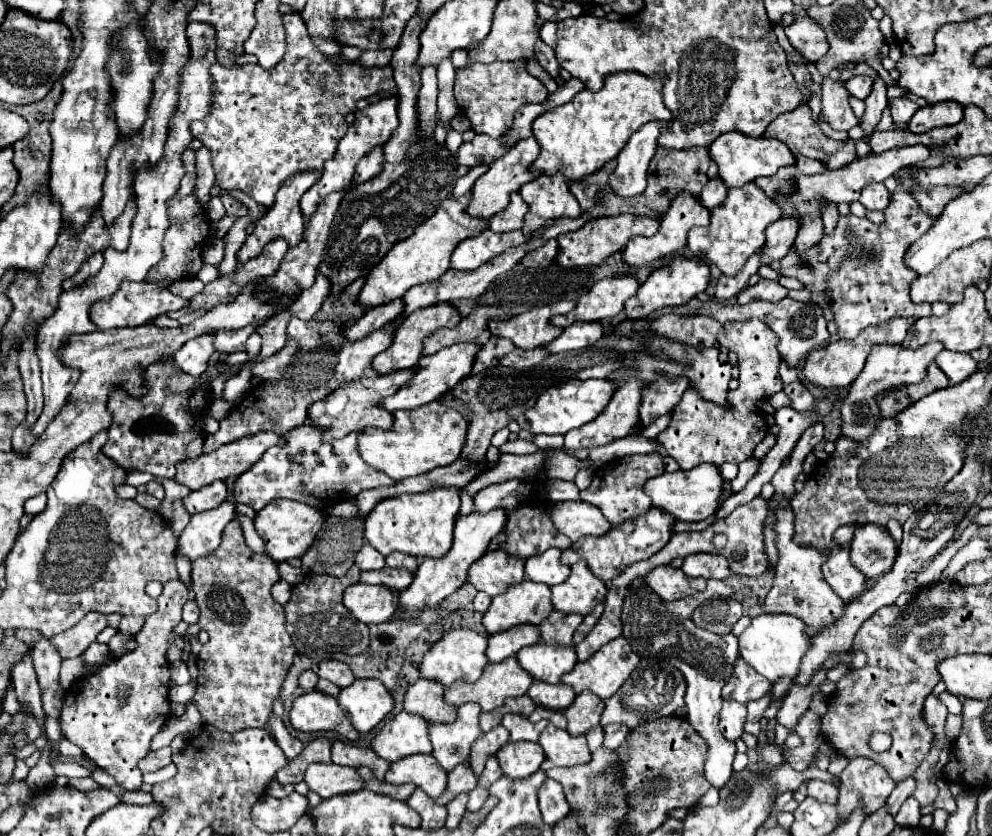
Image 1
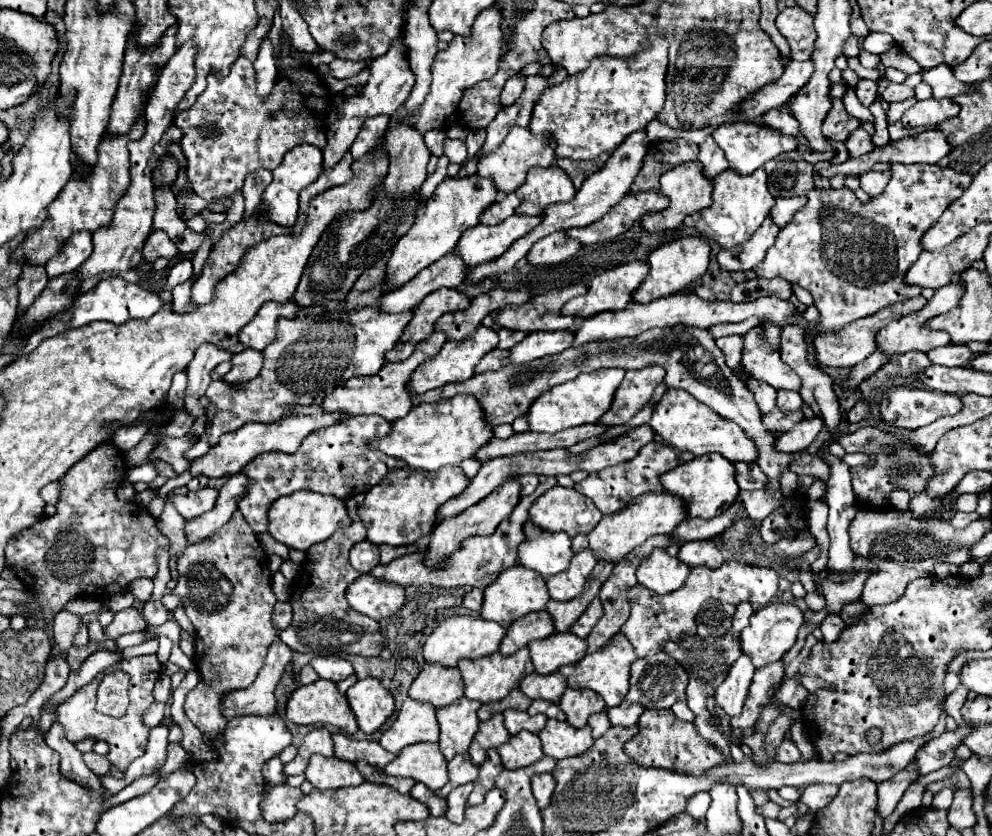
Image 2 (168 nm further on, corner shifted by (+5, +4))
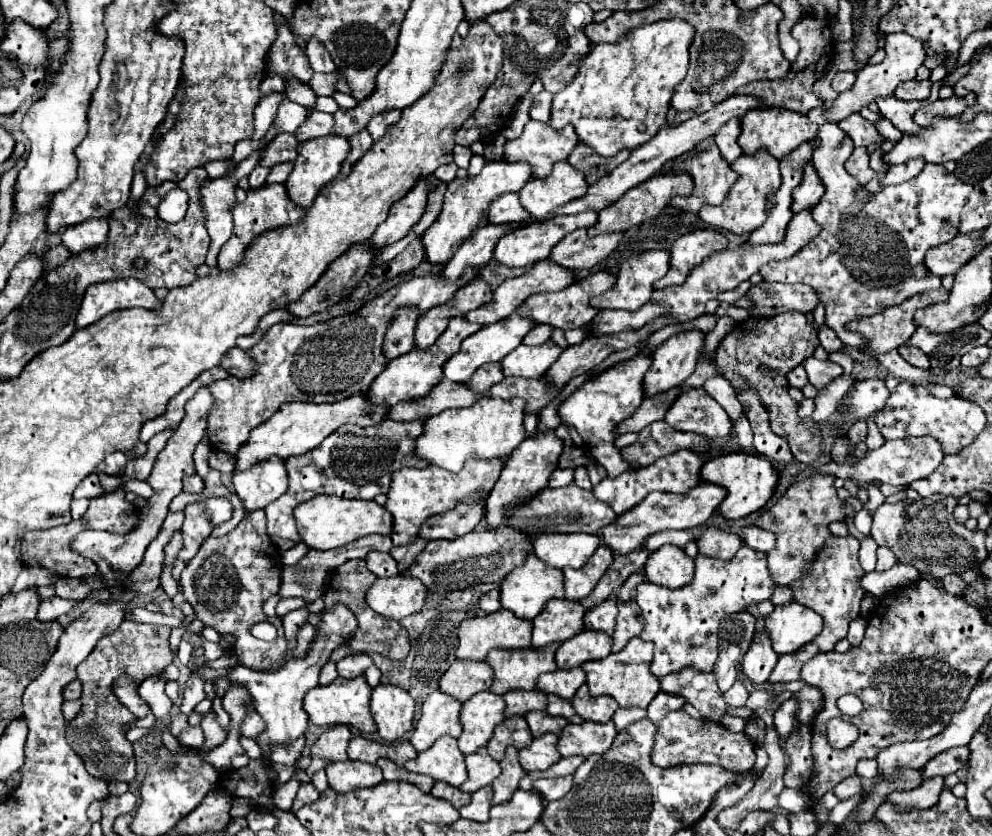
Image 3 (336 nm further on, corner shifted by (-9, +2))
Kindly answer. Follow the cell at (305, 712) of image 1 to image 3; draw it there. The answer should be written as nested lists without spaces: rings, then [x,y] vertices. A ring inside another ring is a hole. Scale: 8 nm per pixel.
[[[338,677],[326,687],[310,689],[310,693],[306,693],[306,697],[304,697],[304,711],[308,713],[308,717],[314,725],[324,727],[324,729],[330,729],[334,725],[346,725],[360,733],[374,733],[376,723],[370,713],[370,693],[372,693],[372,689],[366,685],[364,677],[356,677],[352,681]]]

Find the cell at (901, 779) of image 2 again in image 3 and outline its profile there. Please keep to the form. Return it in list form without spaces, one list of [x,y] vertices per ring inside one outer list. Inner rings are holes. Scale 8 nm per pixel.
[[[952,747],[950,751],[942,751],[942,755],[936,755],[934,759],[930,759],[930,763],[926,763],[926,767],[922,769],[922,779],[938,775],[946,777],[950,773],[956,773],[968,763],[968,755],[970,755],[968,747]]]

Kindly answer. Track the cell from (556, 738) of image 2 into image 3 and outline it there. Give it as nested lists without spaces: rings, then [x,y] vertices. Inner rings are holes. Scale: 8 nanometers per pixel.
[[[582,721],[582,723],[568,723],[560,737],[558,737],[558,751],[562,757],[570,755],[602,755],[610,749],[610,745],[616,739],[614,723],[594,723],[594,721]]]

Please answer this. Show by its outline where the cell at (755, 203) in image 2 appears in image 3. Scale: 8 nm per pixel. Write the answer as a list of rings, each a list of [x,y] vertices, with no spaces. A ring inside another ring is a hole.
[[[760,151],[754,157],[750,155],[742,155],[742,159],[738,159],[732,169],[738,173],[738,181],[732,185],[728,197],[724,199],[724,203],[720,207],[702,207],[700,209],[700,219],[714,227],[714,229],[726,229],[730,233],[736,235],[750,235],[752,231],[756,231],[764,221],[766,221],[766,207],[768,207],[768,197],[772,191],[778,191],[782,177],[780,177],[780,169],[778,169],[778,159],[774,159],[770,153]]]

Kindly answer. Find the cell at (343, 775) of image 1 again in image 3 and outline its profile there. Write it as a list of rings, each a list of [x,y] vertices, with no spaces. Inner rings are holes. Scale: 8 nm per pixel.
[[[350,759],[326,765],[326,775],[328,775],[330,787],[340,793],[362,789],[362,787],[374,787],[384,779],[378,765],[368,765],[368,763],[350,761]]]

